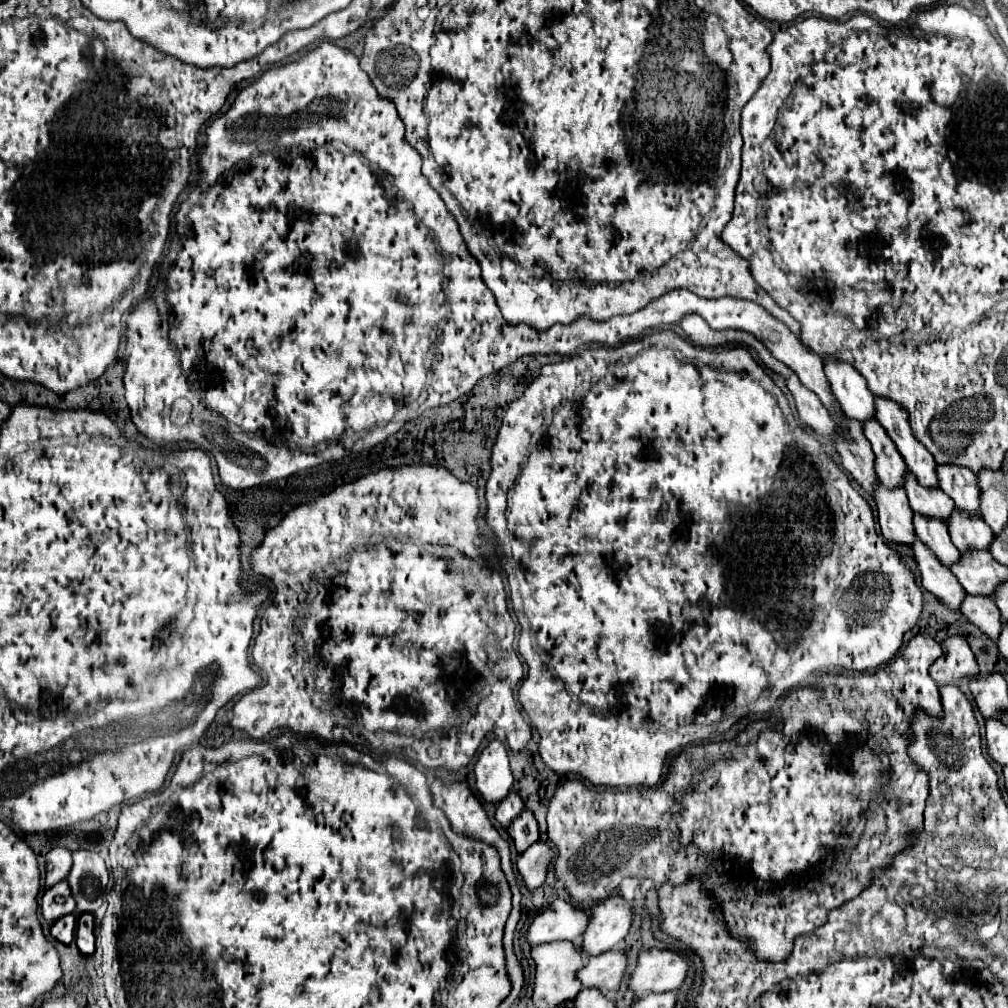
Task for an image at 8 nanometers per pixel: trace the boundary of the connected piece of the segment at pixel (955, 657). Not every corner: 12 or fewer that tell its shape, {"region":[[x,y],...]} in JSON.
{"region":[[947,637],[931,665],[939,687],[979,675],[965,637]]}

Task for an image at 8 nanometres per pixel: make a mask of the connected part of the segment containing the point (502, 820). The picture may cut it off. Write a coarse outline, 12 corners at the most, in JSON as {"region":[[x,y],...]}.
{"region":[[509,793],[499,805],[495,819],[509,827],[523,811],[517,793]]}

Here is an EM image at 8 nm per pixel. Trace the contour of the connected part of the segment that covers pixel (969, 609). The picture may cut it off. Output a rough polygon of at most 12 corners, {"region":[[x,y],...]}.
{"region":[[967,595],[961,613],[991,641],[1001,635],[993,599]]}

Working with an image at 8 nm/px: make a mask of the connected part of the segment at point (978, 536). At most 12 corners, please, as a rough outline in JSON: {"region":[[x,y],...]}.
{"region":[[953,511],[949,535],[961,553],[989,549],[993,531],[981,517]]}

